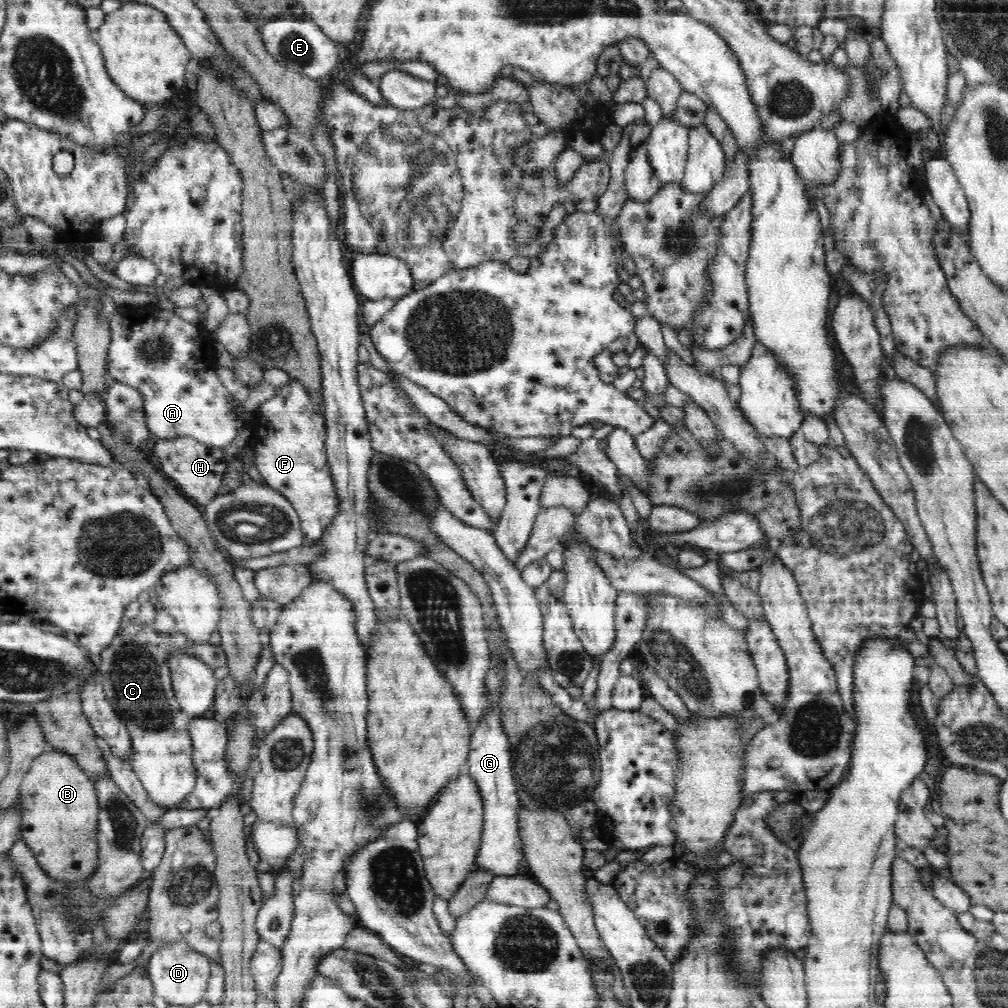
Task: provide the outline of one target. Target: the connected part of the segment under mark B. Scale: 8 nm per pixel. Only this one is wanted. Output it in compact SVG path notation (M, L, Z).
M51 749L39 754L25 773L17 806L20 809L21 840L35 853L40 866L60 881L86 884L98 863L95 830L97 796L94 782L70 753Z

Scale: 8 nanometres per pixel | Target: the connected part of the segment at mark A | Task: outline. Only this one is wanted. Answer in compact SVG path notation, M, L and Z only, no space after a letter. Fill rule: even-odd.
M162 302L118 307L109 327L108 377L140 392L148 430L158 439L186 436L223 448L236 438L240 426L238 413L234 398L215 373L219 364L212 332L198 330L198 326L186 322Z

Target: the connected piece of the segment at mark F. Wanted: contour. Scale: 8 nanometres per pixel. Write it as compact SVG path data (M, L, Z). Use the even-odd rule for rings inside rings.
M291 376L288 384L275 388L274 396L262 402L259 406L260 424L268 436L272 436L272 442L264 438L258 446L254 443L252 456L254 468L260 472L264 482L283 493L299 513L306 540L319 542L340 514L340 504L334 479L327 467L325 409L310 391L295 376ZM314 470L321 475L314 476Z

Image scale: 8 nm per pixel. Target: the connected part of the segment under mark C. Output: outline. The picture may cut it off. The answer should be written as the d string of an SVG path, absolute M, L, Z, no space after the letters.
M136 624L136 626L124 628L122 632L116 634L108 649L101 654L98 668L106 698L112 705L113 712L129 732L129 763L148 793L151 802L160 806L162 813L168 811L172 805L180 804L184 797L192 792L197 779L196 767L192 761L192 741L188 731L191 718L181 709L171 685L169 661L177 653L188 653L188 656L202 661L202 664L212 670L227 665L227 654L224 653L222 646L214 646L208 641L192 641L192 638L187 638L185 635L176 636L176 642L174 642L174 636L171 634L159 635L153 628Z

